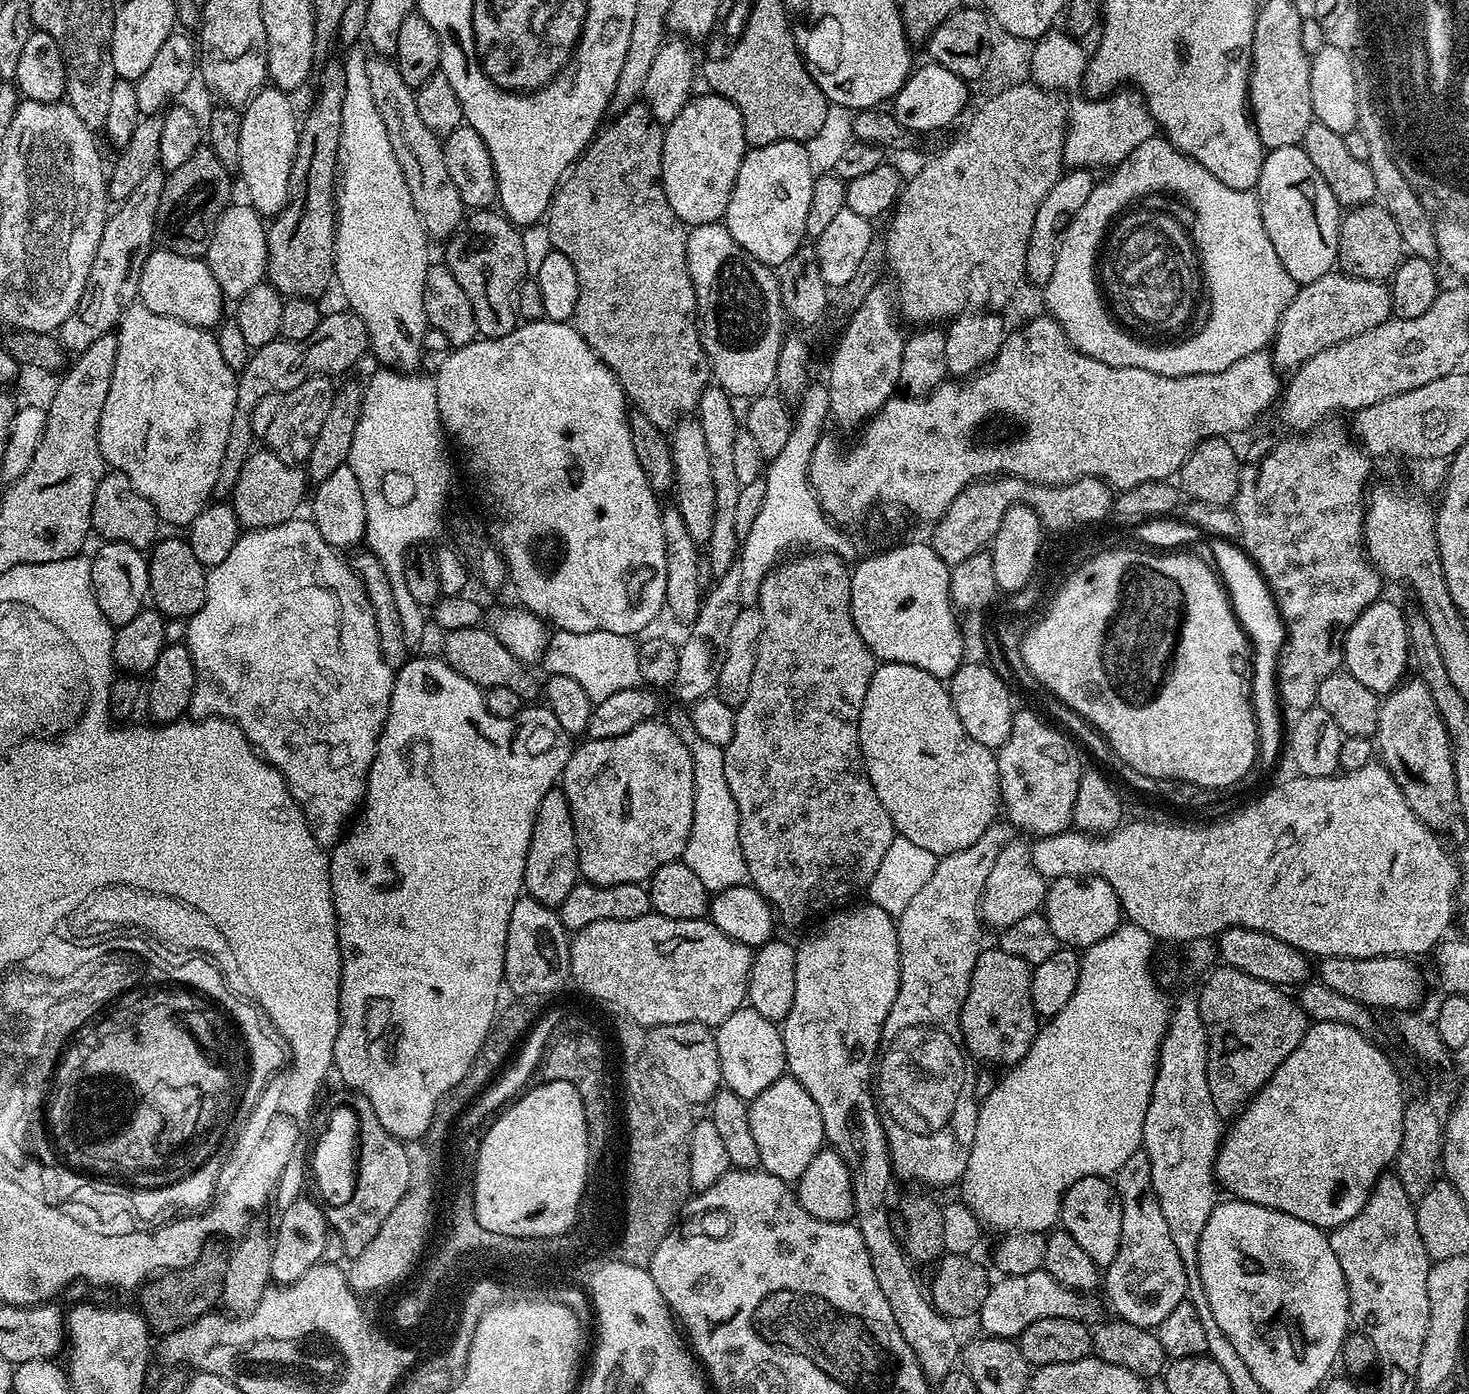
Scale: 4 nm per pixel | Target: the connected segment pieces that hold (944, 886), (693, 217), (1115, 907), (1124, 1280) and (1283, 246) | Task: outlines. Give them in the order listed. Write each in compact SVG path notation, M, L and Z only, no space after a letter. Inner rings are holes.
M993 826L985 830L982 838L974 842L966 850L958 850L949 856L937 859L934 874L930 874L930 882L910 898L910 906L902 910L902 914L896 920L896 933L898 934L898 946L900 947L900 985L898 986L898 998L894 998L894 1006L886 1018L884 1027L880 1030L880 1046L878 1063L874 1068L874 1099L880 1117L880 1124L884 1128L884 1137L888 1143L888 1157L891 1160L891 1171L904 1180L921 1180L924 1184L952 1184L955 1185L968 1165L970 1150L974 1146L974 1130L976 1129L976 1109L978 1107L978 1095L976 1096L976 1076L972 1073L973 1061L964 1047L964 1035L960 1029L960 1011L964 1005L966 994L970 990L970 978L980 957L982 943L980 944L980 891L986 886L986 878L990 878L990 870L998 858L1000 849L1004 847L1006 837L999 826Z
M693 95L676 117L667 121L664 128L660 181L670 202L670 210L674 210L674 214L685 226L723 221L724 211L728 208L730 194L734 190L734 182L738 178L738 170L746 151L744 123L740 111L724 96L707 95Z
M1100 876L1055 877L1047 885L1042 915L1057 941L1076 950L1083 950L1094 942L1106 938L1122 922L1122 909L1116 898L1116 891Z
M1141 1150L1130 1154L1114 1174L1114 1187L1120 1197L1122 1230L1118 1254L1102 1276L1102 1292L1108 1295L1117 1317L1139 1328L1154 1330L1187 1297L1189 1273L1170 1238L1170 1226L1158 1206L1150 1174L1150 1158Z
M1282 146L1271 149L1262 162L1262 174L1254 191L1260 202L1260 213L1266 226L1266 234L1270 234L1270 242L1274 242L1274 250L1278 250L1278 259L1282 266L1286 266L1286 274L1290 274L1290 278L1294 278L1297 285L1310 284L1337 267L1342 206L1334 198L1330 186L1326 186L1326 178L1322 178L1314 162L1306 158L1303 147Z

